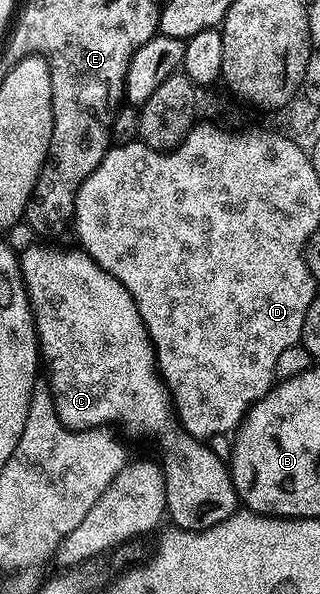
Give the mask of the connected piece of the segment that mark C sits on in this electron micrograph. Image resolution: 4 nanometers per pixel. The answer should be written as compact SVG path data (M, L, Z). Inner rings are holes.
M35 244L18 254L20 275L28 293L36 340L42 366L48 369L46 381L52 391L56 415L69 430L98 430L121 426L132 438L149 438L160 445L166 467L167 517L171 525L182 530L205 530L226 520L238 509L238 499L229 463L211 451L207 441L187 434L180 424L174 395L160 377L156 350L146 324L138 312L138 304L130 292L110 272L101 268L83 249L55 250L52 244Z

